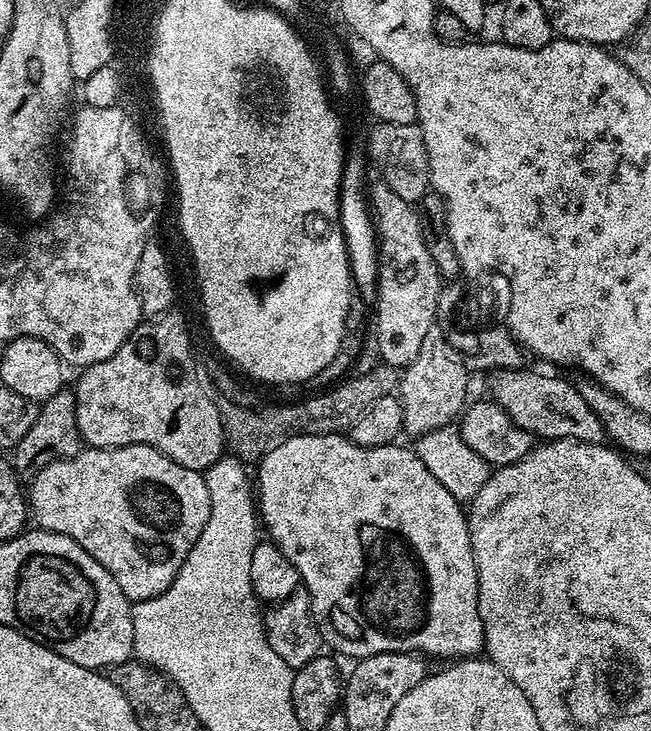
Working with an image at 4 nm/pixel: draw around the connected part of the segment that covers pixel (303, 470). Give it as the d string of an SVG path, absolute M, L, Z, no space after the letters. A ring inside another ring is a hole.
M331 432L325 436L289 436L287 440L276 444L258 461L257 472L254 472L254 496L258 501L258 516L262 521L262 528L268 531L267 539L271 543L278 546L278 550L282 550L282 554L286 554L286 558L290 558L290 562L298 570L302 581L303 591L308 592L309 601L312 604L313 618L320 629L320 635L323 643L333 648L333 653L341 652L344 656L352 656L351 658L363 658L373 656L374 654L386 654L387 652L410 652L419 654L421 657L441 656L444 662L456 662L461 658L472 658L477 654L484 652L484 627L482 626L482 618L476 603L478 602L478 570L474 562L474 554L472 553L472 543L470 542L470 534L468 533L468 518L465 509L462 507L461 501L454 498L454 494L450 494L450 490L446 490L446 486L442 486L442 482L438 482L438 478L434 478L434 474L430 474L430 470L426 470L426 466L422 466L422 458L418 458L418 454L411 447L403 448L403 443L393 442L383 444L377 448L367 448L361 444L356 444L347 435L339 432Z

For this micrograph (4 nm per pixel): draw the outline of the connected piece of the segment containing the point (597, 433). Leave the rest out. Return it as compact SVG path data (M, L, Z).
M523 367L502 368L491 373L491 399L495 400L518 426L541 441L581 440L591 444L605 443L606 433L596 411L586 406L586 398L578 394L575 383L560 376L547 376L544 372L524 372Z

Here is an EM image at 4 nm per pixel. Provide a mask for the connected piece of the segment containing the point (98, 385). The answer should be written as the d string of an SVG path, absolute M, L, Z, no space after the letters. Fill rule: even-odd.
M162 314L155 318L145 319L129 334L126 338L126 342L122 342L122 346L118 346L118 350L114 354L110 354L110 358L106 358L102 362L94 362L79 373L80 381L74 385L74 391L76 393L76 421L78 422L81 441L83 441L87 447L121 448L122 446L130 446L131 444L145 444L154 450L158 450L162 454L166 454L171 460L178 462L178 466L186 466L190 470L201 474L210 466L214 466L214 462L218 462L220 457L225 455L226 437L224 434L224 423L220 417L219 403L217 403L213 393L209 391L205 385L199 385L195 381L198 365L192 361L192 336L188 333L189 328L190 324L187 319L183 320L183 322L176 320L174 326L170 324L170 328L168 328L168 326L162 328Z

